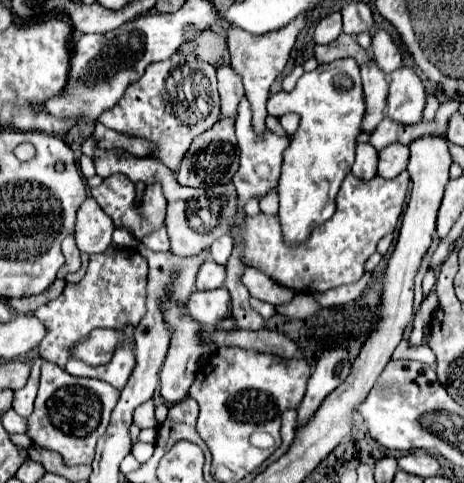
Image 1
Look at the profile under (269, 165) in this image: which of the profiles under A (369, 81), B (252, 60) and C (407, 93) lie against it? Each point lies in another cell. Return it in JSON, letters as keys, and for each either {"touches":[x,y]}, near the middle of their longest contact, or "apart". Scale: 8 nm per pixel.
{"A":"apart","B":{"touches":[251,118]},"C":"apart"}

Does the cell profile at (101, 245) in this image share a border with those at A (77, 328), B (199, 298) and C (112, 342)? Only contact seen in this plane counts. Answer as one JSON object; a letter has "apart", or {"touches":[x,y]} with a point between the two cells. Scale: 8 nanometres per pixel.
{"A":{"touches":[103,251]},"B":"apart","C":"apart"}

